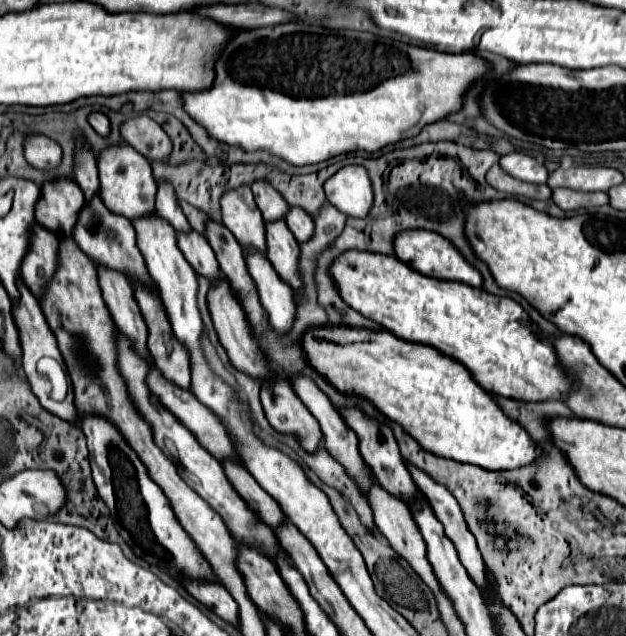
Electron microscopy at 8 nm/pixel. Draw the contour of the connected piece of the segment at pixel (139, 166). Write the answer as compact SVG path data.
M117 146L103 150L97 162L99 162L99 180L101 180L101 200L113 214L125 216L129 220L147 218L155 214L157 184L151 174L149 160L137 154L137 150L133 150L131 146Z

